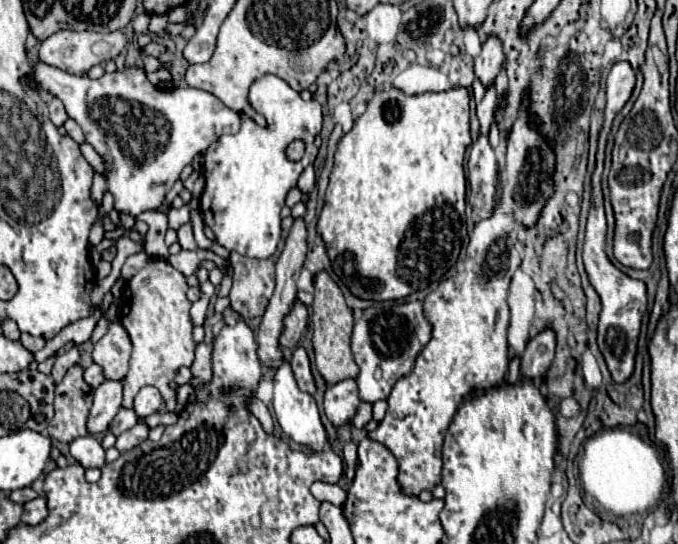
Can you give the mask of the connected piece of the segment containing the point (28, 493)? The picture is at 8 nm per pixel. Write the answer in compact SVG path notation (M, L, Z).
M24 487L24 489L20 489L20 491L12 491L12 493L10 493L10 499L12 499L14 503L20 503L20 505L24 505L26 501L30 501L30 499L34 499L34 497L38 497L38 493L32 491L30 487Z

